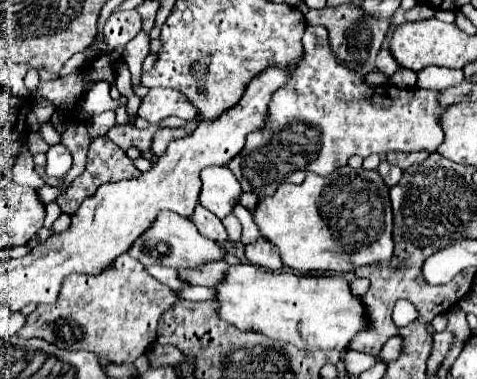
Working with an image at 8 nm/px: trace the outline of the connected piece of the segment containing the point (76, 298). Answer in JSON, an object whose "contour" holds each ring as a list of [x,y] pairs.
{"contour":[[[120,255],[110,269],[106,269],[102,275],[86,277],[86,275],[70,275],[70,279],[64,279],[60,297],[54,305],[38,305],[34,311],[34,335],[24,337],[42,337],[56,347],[68,349],[68,351],[94,351],[102,359],[110,363],[134,363],[140,355],[146,353],[146,349],[156,341],[156,325],[158,319],[174,309],[174,305],[182,301],[182,297],[172,291],[168,285],[162,285],[156,281],[138,259],[126,255]]]}

